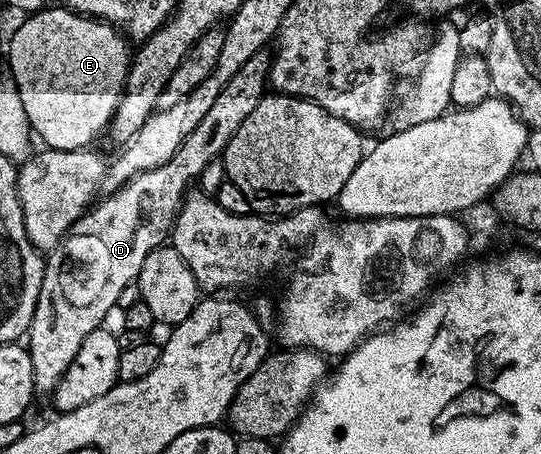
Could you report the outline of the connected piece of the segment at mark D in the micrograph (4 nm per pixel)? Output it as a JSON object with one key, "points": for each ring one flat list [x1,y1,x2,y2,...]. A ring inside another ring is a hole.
{"points":[[265,53,251,57,251,61,247,61,247,65,243,65,243,69,239,69,239,73,235,73,235,77,227,81,227,85,223,85,223,93,215,97,215,105,211,105,207,117,203,117,203,121,199,121,199,125,191,129,191,133,182,141,175,157,171,157,167,165,147,169,134,179,128,179,118,191,106,194,105,200,102,198,96,205,90,206,80,219,75,220,59,246,54,251,48,252,37,308,31,317,31,325,27,332,27,340,29,339,27,350,33,370,33,389,38,396,52,396,55,385,59,385,63,373,67,373,67,369,75,361,79,345,83,345,88,335,104,324,101,322,108,317,109,310,117,307,119,293,123,293,127,285,135,282,138,273,143,269,143,261,147,261,147,257,155,248,162,246,170,238,173,223,181,211,181,202,185,200,187,192,205,174,205,167,209,163,222,158,227,141,231,141,239,125,247,121,255,105,259,105,261,98,267,94,270,62,270,56]]}

